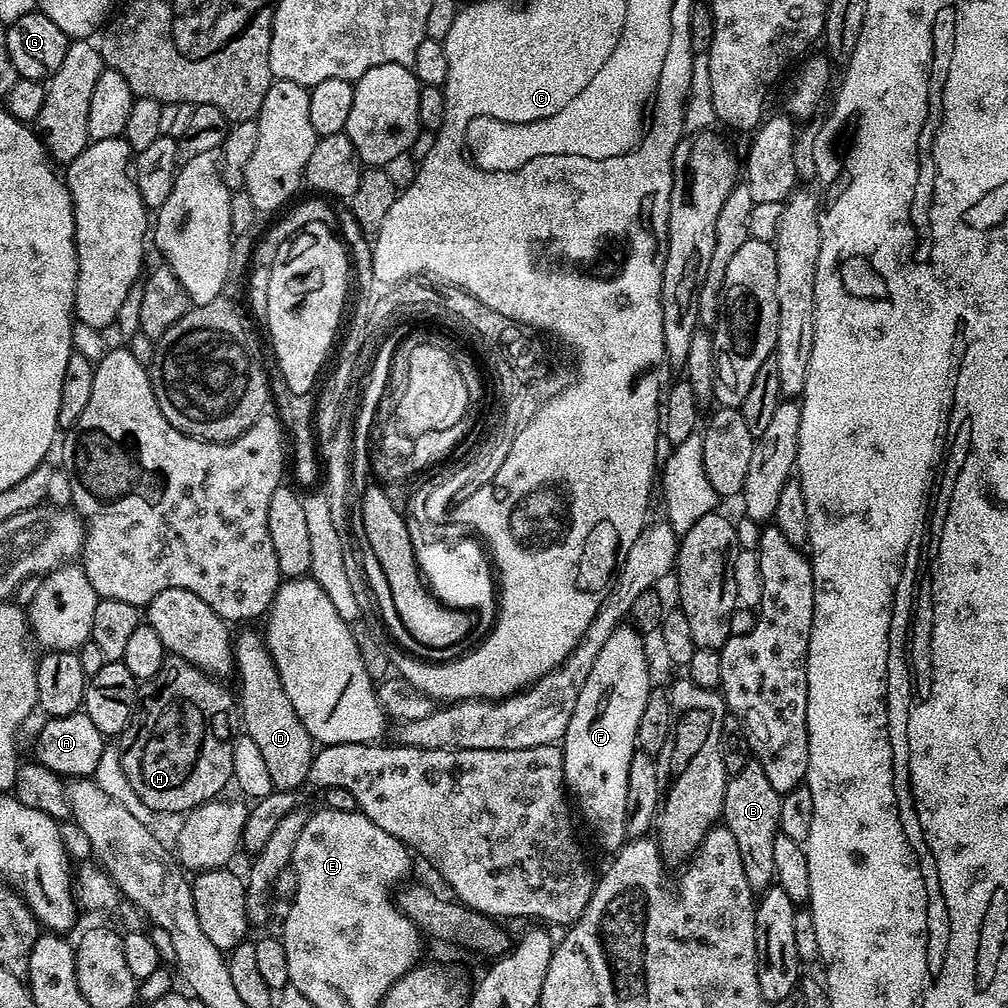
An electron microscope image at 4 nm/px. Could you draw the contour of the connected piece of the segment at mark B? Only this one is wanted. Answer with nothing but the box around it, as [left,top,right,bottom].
[723,758,781,894]

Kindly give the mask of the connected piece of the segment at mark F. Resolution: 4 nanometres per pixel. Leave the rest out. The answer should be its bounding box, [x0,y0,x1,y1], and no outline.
[562,626,654,854]

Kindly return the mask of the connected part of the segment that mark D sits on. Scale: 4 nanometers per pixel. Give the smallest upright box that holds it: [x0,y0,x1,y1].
[232,631,314,792]

